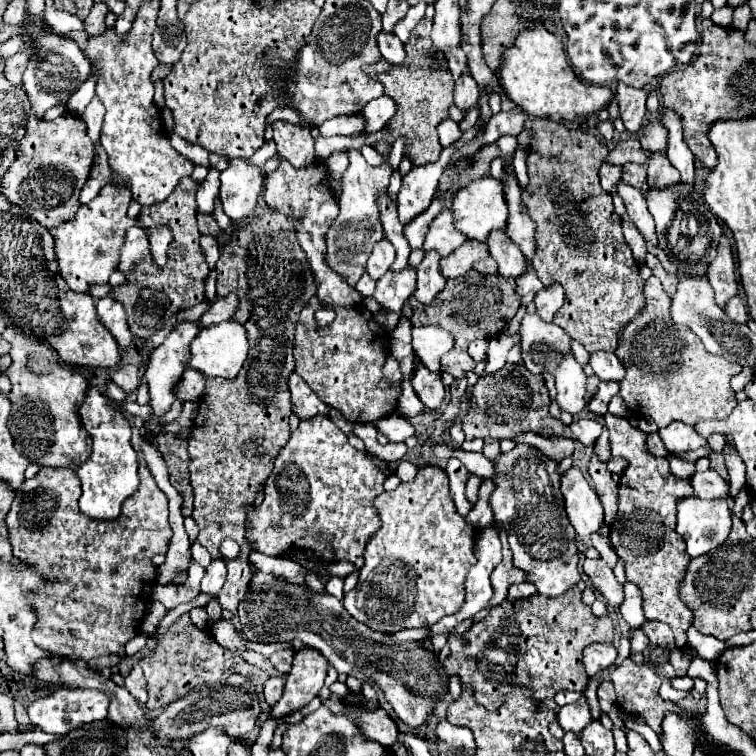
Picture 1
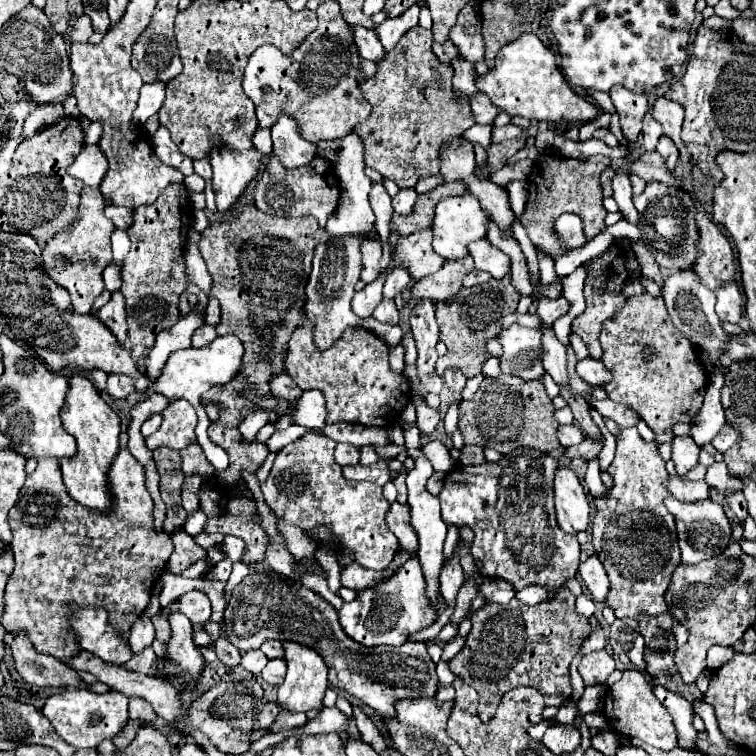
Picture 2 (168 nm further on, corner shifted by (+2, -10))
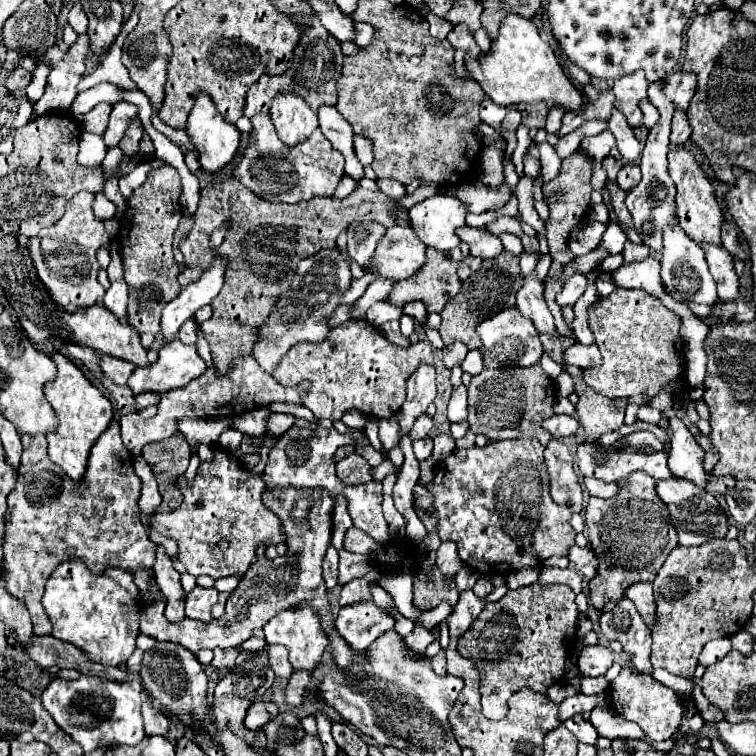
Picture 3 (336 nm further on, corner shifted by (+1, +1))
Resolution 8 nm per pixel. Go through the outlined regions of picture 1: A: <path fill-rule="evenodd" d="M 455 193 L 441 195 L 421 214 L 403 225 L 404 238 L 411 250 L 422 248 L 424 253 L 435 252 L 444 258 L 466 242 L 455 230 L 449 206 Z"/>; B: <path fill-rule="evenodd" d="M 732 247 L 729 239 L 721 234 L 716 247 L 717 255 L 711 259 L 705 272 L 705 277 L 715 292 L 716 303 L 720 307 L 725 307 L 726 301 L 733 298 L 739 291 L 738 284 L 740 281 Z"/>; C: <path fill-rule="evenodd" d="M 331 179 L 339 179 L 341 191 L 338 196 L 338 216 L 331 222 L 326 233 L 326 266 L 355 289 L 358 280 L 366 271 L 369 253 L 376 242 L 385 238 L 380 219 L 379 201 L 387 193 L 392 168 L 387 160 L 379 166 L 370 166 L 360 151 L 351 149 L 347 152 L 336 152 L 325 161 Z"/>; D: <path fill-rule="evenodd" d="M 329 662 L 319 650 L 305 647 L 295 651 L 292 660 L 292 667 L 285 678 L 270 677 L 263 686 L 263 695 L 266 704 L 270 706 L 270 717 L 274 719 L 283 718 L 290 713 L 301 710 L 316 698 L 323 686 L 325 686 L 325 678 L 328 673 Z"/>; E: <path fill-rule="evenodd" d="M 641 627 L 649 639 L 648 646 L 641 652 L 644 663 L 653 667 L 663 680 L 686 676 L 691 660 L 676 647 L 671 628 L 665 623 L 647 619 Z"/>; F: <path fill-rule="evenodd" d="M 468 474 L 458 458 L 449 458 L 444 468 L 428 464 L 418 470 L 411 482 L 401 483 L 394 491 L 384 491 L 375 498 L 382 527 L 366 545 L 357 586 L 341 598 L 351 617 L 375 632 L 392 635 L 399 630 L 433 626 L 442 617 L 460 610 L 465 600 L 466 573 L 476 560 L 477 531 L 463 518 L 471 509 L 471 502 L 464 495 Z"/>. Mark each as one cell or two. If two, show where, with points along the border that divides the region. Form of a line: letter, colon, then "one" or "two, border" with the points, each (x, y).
A: two, border (448, 209), (442, 209), (431, 220), (426, 228), (421, 247)
B: one
C: two, border (347, 152), (348, 162), (339, 179)
D: two, border (285, 678), (280, 697), (271, 709)
E: one
F: two, border (443, 468), (447, 476), (449, 496), (455, 505), (455, 509), (462, 517)

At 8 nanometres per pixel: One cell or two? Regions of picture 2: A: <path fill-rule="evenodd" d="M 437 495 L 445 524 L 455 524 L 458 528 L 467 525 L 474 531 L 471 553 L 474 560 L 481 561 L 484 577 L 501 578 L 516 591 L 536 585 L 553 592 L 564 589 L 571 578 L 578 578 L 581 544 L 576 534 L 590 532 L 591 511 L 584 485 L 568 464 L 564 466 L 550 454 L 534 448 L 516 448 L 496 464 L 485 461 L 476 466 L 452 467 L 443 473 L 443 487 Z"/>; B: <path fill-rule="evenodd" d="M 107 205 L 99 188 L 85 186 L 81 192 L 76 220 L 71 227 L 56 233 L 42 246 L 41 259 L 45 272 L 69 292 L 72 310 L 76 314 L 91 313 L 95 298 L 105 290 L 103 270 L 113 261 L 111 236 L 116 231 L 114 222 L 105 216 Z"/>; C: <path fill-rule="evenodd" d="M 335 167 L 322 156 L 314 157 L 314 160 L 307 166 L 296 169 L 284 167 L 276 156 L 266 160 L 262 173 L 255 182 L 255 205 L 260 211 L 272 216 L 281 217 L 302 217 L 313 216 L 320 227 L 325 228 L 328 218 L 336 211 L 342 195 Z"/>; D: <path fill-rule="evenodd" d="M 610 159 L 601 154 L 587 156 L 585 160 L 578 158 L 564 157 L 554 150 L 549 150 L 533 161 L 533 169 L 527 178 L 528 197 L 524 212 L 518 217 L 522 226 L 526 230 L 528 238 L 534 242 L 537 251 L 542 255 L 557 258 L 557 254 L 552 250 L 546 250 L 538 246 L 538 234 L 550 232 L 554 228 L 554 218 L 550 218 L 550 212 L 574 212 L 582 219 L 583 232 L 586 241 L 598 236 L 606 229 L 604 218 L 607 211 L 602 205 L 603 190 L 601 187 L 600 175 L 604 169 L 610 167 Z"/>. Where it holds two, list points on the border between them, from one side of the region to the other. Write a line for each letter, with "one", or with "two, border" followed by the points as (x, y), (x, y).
A: two, border (560, 462), (555, 469), (553, 479), (555, 520), (567, 533), (575, 536)
B: one
C: one
D: one

